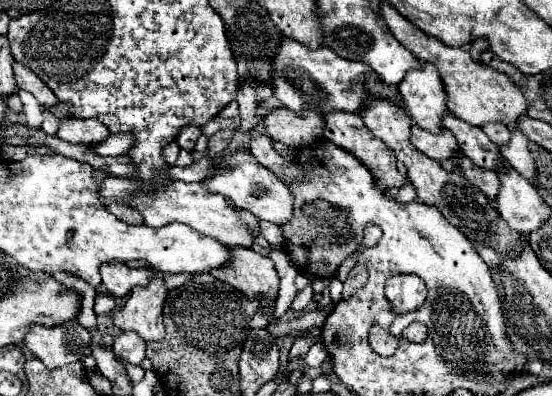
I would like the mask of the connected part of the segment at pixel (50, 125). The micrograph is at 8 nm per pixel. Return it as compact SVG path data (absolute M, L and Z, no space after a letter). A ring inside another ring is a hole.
M43 111L43 125L41 129L47 133L47 135L55 135L57 133L57 117L51 113L51 111Z

